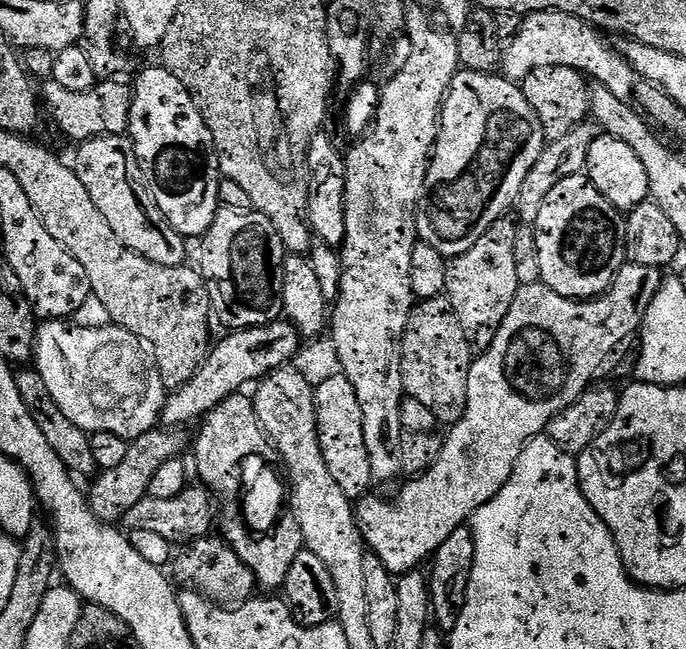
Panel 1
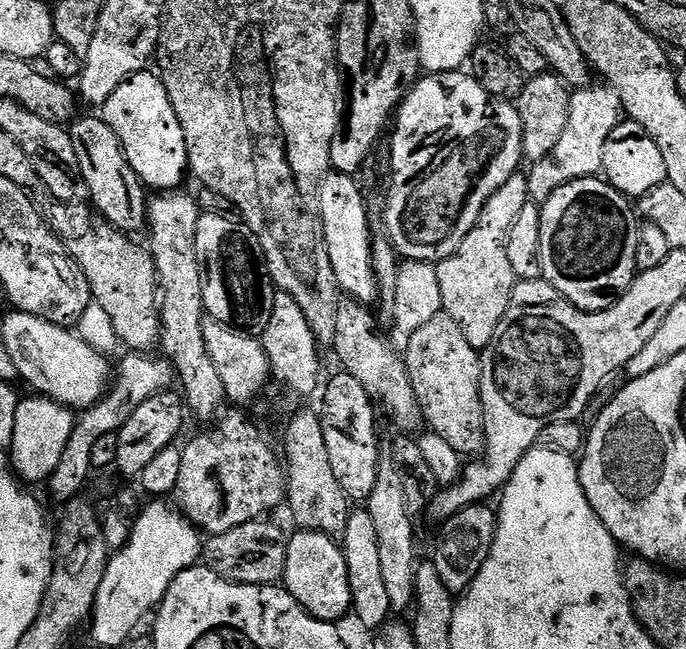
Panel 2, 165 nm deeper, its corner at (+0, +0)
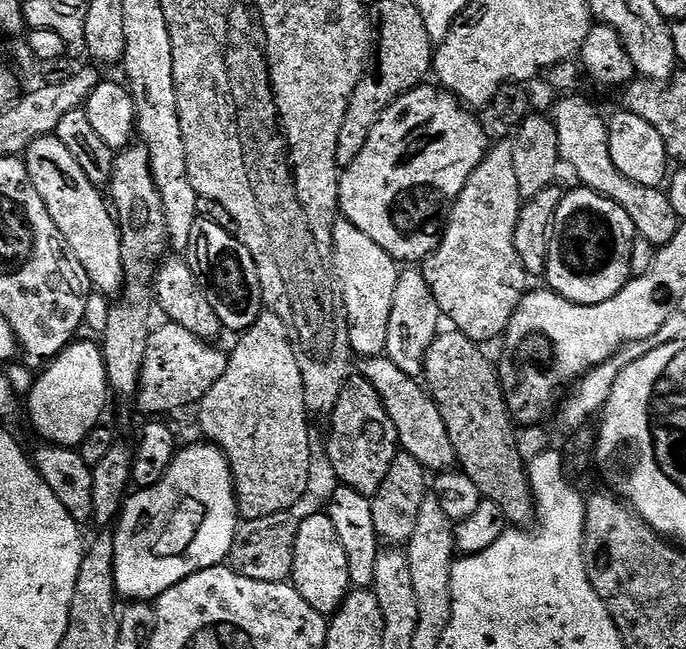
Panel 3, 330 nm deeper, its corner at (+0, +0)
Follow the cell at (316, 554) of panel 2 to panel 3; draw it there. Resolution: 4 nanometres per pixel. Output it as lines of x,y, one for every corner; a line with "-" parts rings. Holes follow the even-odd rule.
320,510
300,520
294,542
294,566
290,583
325,618
335,616
344,604
352,588
350,566
346,566
346,553
342,550
342,542
338,542
338,533
334,531
334,522
330,522
327,511

